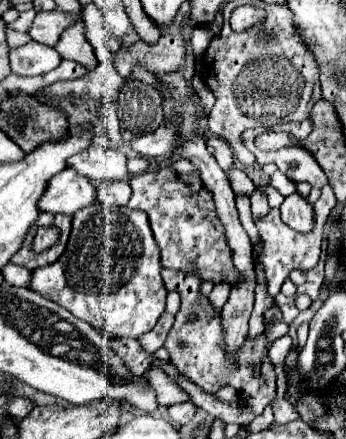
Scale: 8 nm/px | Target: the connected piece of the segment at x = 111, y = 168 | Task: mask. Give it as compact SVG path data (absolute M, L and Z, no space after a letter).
M90 146L76 156L70 156L68 168L76 170L80 176L86 176L94 182L102 180L124 180L128 158L118 150L104 146Z

